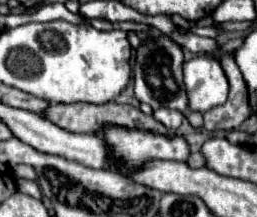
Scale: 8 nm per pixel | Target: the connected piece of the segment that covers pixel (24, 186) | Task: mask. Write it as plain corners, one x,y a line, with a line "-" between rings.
18,179
17,180
17,188
19,191
28,194
36,199
41,200
42,194
39,190
40,187
36,182
31,182
27,179

